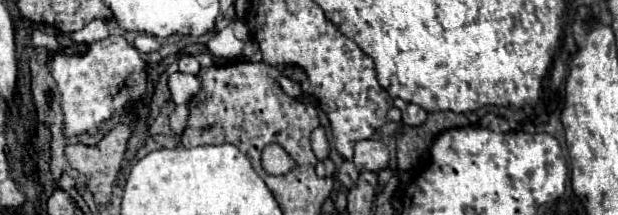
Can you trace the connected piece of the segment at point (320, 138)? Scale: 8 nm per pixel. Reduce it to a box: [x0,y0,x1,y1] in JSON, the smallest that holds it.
[312,126,328,158]

